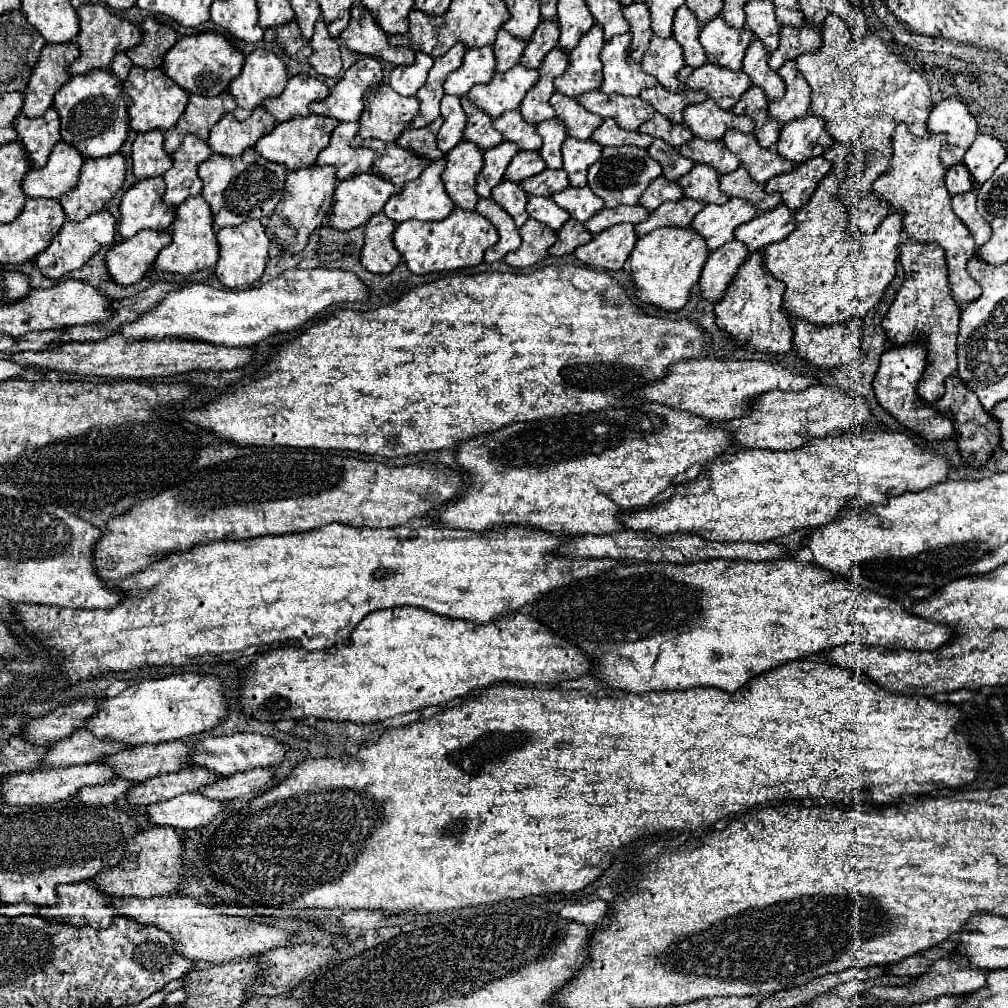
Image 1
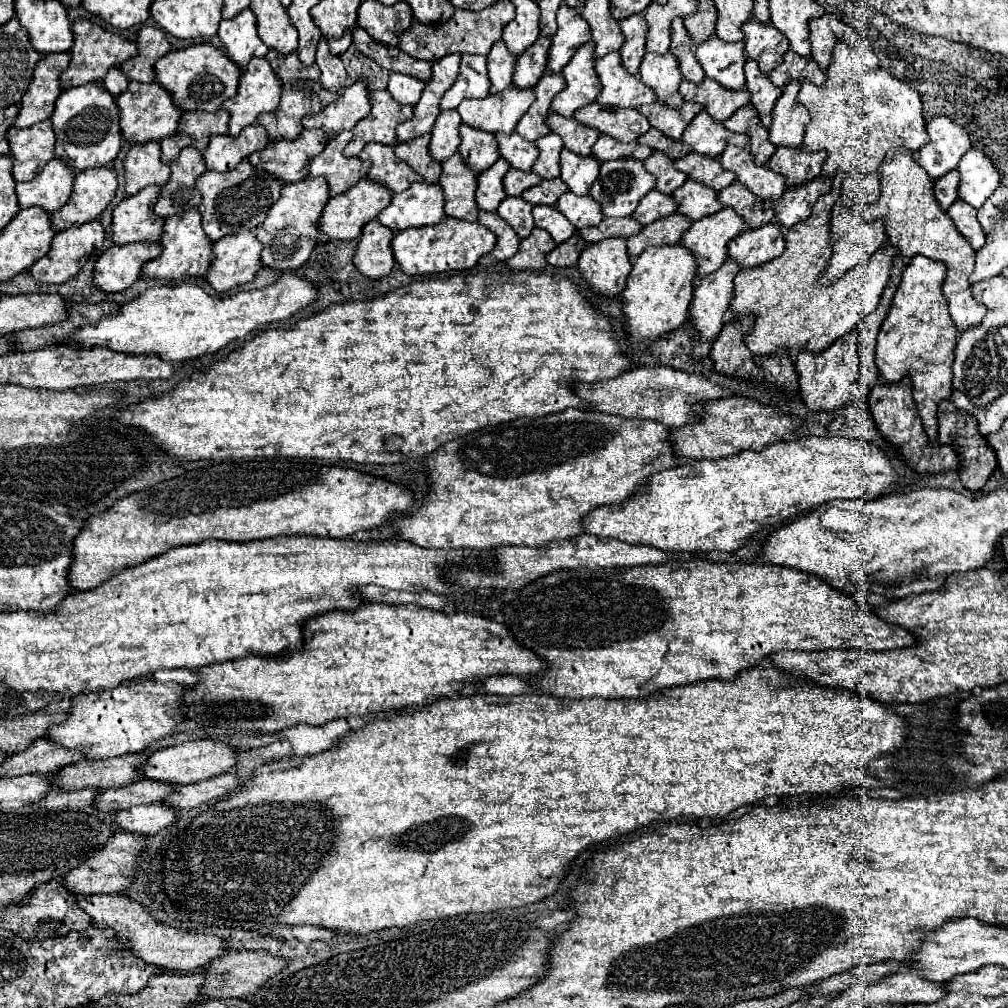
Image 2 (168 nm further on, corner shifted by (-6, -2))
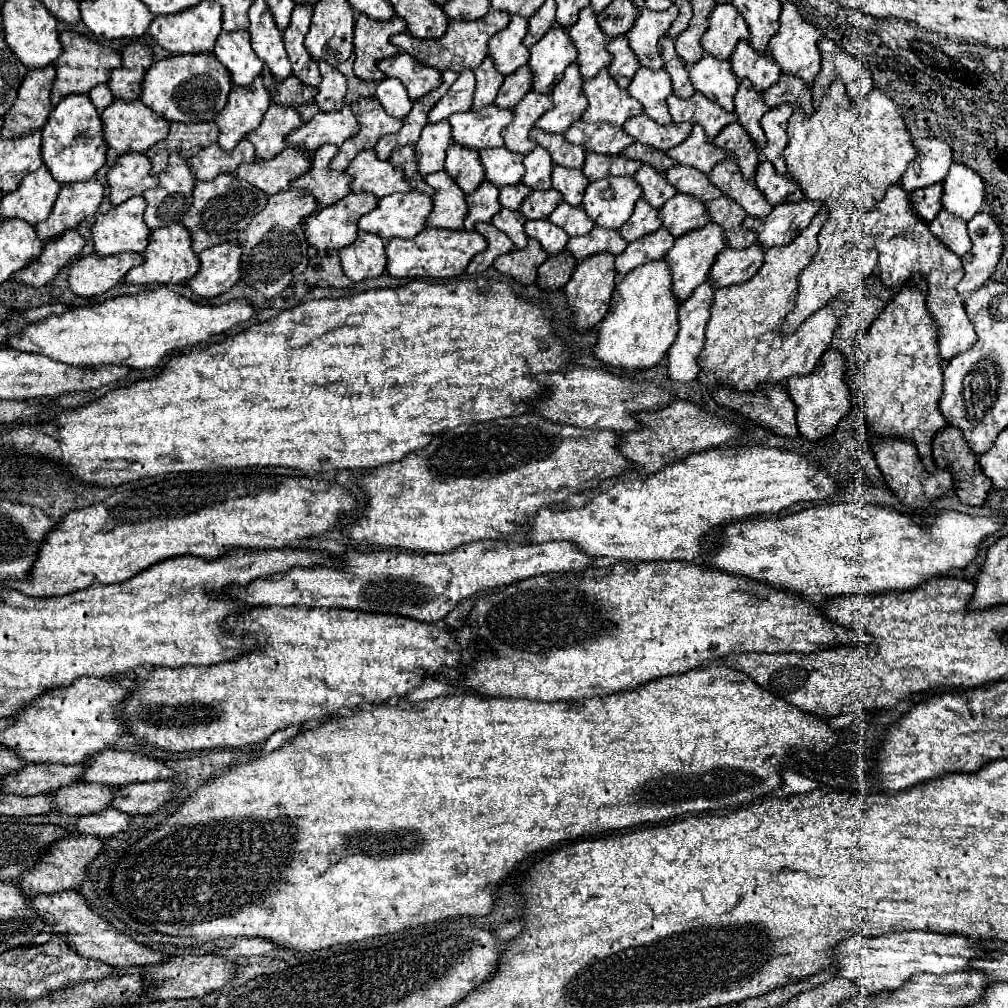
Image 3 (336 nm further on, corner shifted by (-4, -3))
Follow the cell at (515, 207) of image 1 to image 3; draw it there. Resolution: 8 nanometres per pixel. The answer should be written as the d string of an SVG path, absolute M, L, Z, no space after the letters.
M502 208L502 210L492 218L492 224L494 224L498 230L502 230L504 234L508 234L516 248L524 248L526 242L528 242L528 236L526 236L526 232L524 232L524 222L526 222L526 218L524 218L518 210L508 210L508 208Z

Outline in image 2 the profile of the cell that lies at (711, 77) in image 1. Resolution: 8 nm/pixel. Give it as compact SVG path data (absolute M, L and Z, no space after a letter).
M704 79L698 85L694 85L690 81L682 81L678 93L684 97L684 101L704 105L706 113L710 113L710 117L714 117L714 121L720 121L720 123L726 121L734 111L738 111L750 103L748 91L744 91L744 89L730 91L710 79Z

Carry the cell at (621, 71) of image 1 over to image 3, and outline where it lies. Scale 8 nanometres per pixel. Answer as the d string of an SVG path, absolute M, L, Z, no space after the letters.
M602 68L594 78L584 82L584 94L588 98L588 108L582 114L584 122L612 122L622 126L630 116L644 112L644 106L628 90L616 86L608 68Z

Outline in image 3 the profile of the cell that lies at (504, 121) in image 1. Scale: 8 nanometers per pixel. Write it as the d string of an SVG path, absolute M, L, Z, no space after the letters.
M506 146L480 150L480 160L486 170L486 180L496 186L518 184L524 176L524 156L520 152L508 150Z

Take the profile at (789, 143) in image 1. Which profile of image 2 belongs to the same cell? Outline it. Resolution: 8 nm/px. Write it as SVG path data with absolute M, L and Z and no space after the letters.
M778 147L772 159L768 161L768 167L786 179L786 187L796 187L816 179L822 171L824 159L826 159L826 151L804 153L800 147L798 149Z

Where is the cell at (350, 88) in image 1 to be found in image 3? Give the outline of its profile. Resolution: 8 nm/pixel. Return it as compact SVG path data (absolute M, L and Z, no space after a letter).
M346 104L342 110L332 112L318 112L312 116L302 128L288 134L288 144L314 152L322 144L336 144L340 146L346 138L358 134L360 124L352 106Z

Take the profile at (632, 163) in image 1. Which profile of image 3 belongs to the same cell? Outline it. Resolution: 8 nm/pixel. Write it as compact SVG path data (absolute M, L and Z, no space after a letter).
M606 176L588 184L584 200L582 200L582 208L596 222L596 226L618 230L632 216L634 204L640 198L642 198L640 184L632 176Z

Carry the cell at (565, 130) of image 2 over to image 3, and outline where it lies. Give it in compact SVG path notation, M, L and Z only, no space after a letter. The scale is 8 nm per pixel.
M532 128L530 130L532 138L536 138L536 142L546 148L552 156L552 162L554 164L560 164L560 166L566 166L566 168L582 168L584 164L584 148L568 142L562 134L548 134L544 130L538 130L538 128Z

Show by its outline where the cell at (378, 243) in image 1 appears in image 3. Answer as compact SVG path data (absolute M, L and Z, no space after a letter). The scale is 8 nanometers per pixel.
M360 230L356 242L340 250L340 260L352 282L376 278L386 270L384 240L372 232Z

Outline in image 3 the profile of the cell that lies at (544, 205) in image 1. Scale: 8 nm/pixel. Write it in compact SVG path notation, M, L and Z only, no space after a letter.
M540 218L540 220L526 220L524 230L530 238L536 238L542 248L548 254L558 254L564 250L566 242L570 240L568 234L564 234L564 230L560 230L558 226L554 226L548 218Z

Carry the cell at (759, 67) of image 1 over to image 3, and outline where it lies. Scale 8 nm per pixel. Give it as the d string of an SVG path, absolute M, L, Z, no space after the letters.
M744 78L738 86L738 92L734 96L734 106L736 106L734 112L738 114L738 122L752 136L756 146L764 148L766 136L760 126L760 118L764 116L764 112L768 112L768 104L762 100L762 94L756 92L756 88L748 78Z

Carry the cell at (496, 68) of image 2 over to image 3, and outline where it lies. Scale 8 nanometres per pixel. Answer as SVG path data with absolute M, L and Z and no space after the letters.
M490 56L484 58L484 62L478 66L478 70L474 70L474 74L476 74L476 92L474 92L472 110L480 110L496 100L504 76L496 70L494 60Z

